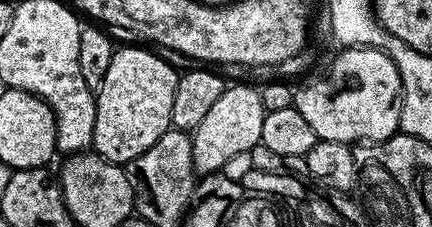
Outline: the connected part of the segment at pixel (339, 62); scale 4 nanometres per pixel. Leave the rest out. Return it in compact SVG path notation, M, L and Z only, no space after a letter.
M349 46L326 66L325 72L296 89L295 106L315 130L318 141L357 146L360 140L369 140L370 145L377 145L399 132L402 94L399 70L386 52Z

